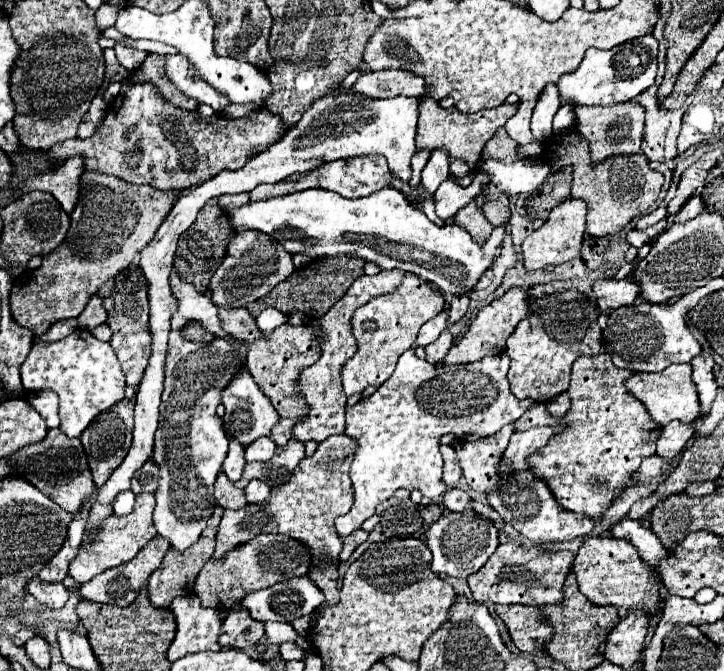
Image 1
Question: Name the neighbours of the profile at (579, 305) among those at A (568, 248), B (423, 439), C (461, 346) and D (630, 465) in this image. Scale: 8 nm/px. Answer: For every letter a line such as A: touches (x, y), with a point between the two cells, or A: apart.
A: apart
B: touches (509, 381)
C: touches (517, 324)
D: touches (572, 367)

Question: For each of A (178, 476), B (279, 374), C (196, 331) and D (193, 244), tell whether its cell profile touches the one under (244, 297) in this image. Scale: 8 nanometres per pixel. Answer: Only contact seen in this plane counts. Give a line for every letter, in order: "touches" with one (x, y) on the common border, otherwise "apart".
A: touches (214, 303)
B: touches (233, 307)
C: apart
D: touches (221, 260)

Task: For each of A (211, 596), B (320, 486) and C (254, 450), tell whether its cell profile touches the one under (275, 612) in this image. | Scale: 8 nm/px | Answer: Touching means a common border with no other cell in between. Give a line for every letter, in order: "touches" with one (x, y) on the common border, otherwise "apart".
A: touches (270, 585)
B: touches (317, 587)
C: apart

